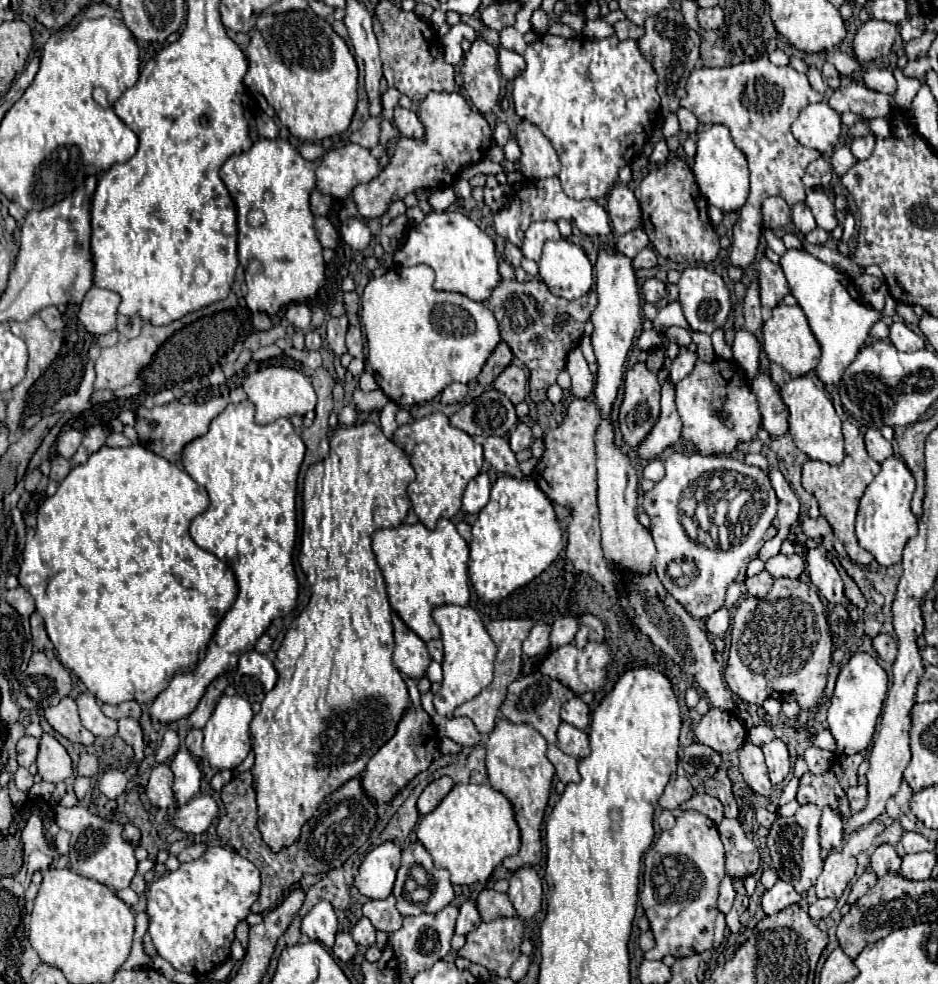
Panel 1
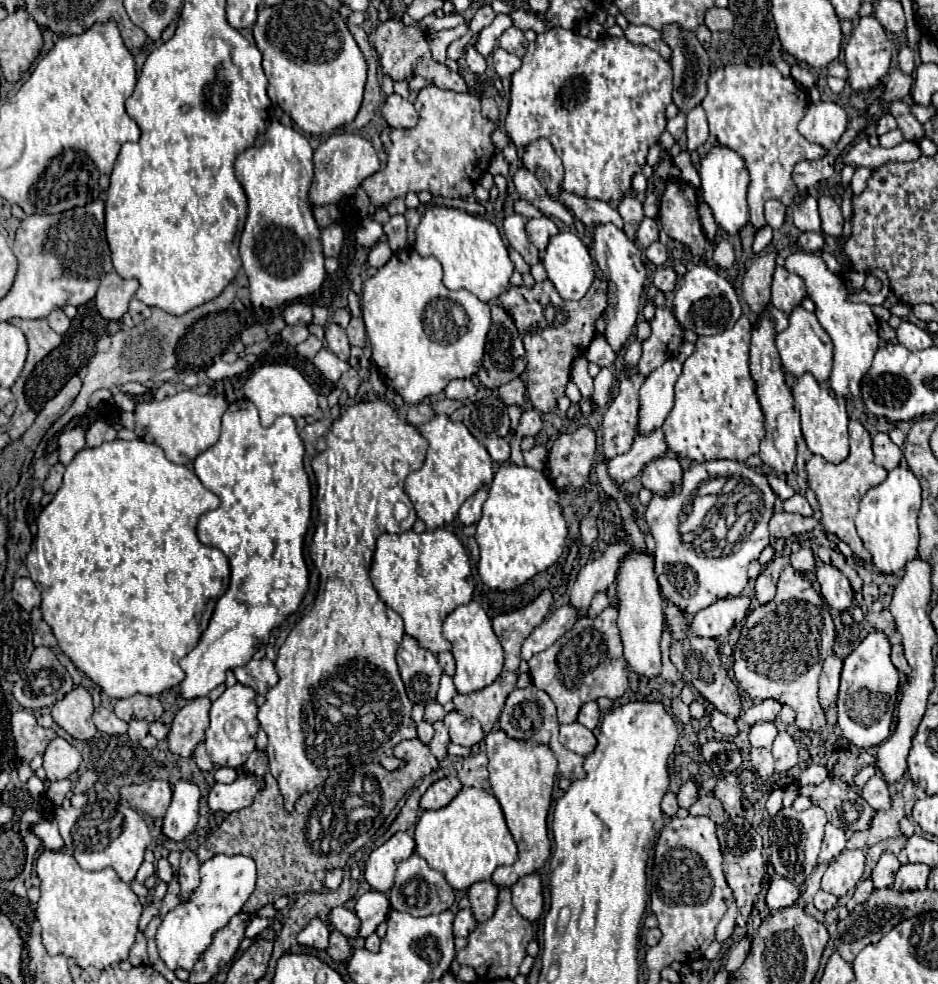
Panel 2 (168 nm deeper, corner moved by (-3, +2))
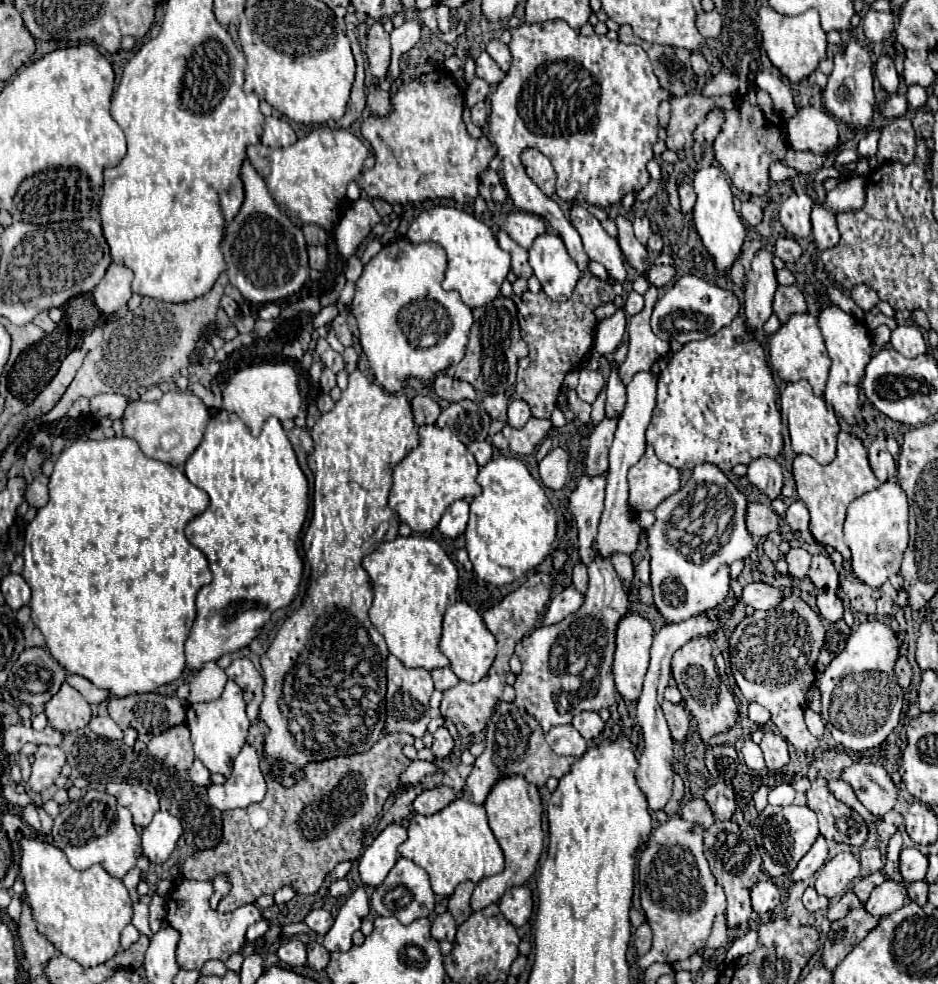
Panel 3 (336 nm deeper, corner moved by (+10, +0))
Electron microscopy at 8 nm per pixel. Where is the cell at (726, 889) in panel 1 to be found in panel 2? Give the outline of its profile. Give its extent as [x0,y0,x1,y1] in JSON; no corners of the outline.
[716,903,738,943]

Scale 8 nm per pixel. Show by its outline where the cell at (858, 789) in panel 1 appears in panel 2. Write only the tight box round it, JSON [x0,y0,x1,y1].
[860,773,890,809]

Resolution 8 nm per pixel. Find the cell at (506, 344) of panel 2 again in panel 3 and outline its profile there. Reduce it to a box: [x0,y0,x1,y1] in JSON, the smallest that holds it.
[449,295,529,393]

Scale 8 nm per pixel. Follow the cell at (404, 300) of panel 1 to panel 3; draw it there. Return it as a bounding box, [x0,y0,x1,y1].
[351,237,473,393]

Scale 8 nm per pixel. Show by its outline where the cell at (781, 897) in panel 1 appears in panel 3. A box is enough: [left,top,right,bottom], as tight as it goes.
[751,879,781,913]

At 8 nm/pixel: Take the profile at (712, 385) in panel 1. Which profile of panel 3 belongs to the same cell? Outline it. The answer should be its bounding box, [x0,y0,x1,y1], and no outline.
[647,317,783,473]

